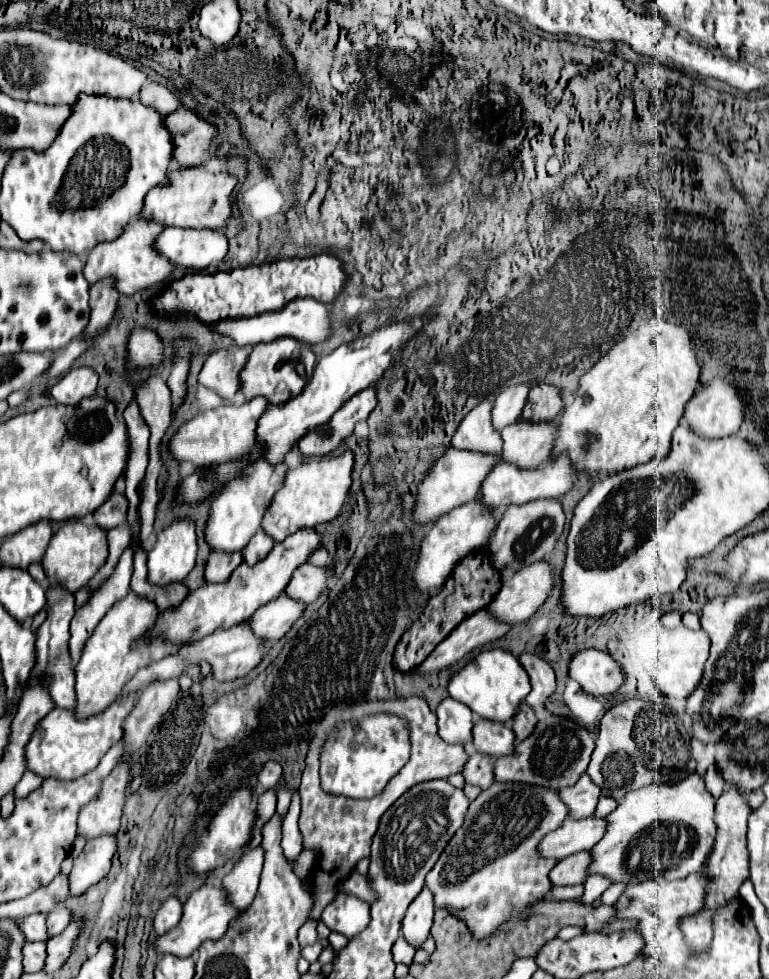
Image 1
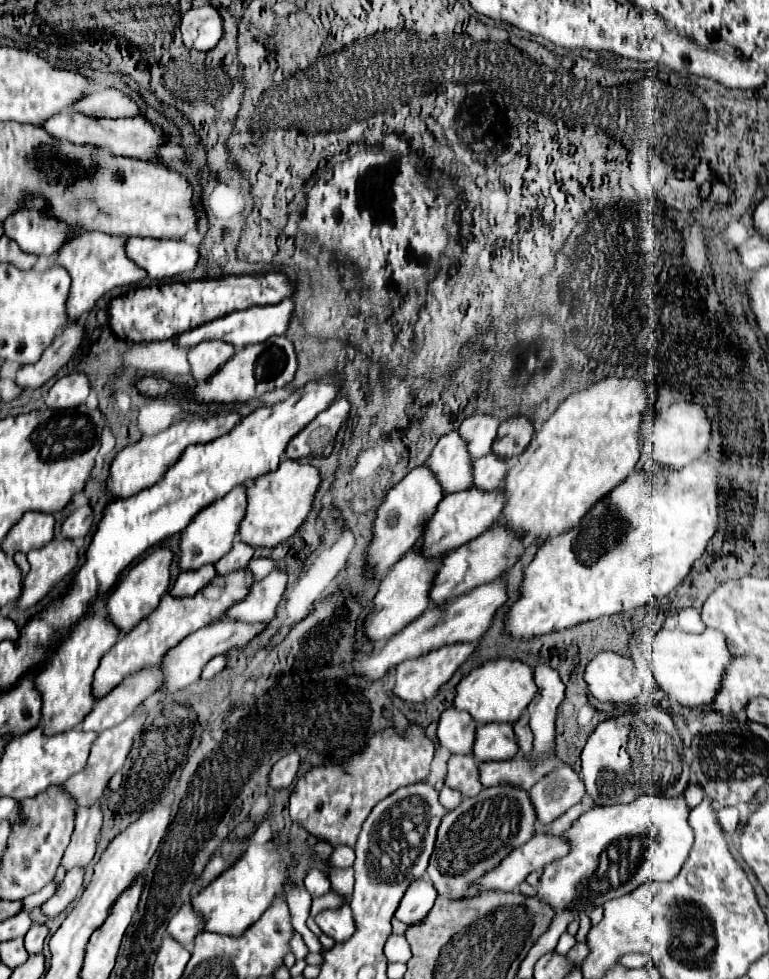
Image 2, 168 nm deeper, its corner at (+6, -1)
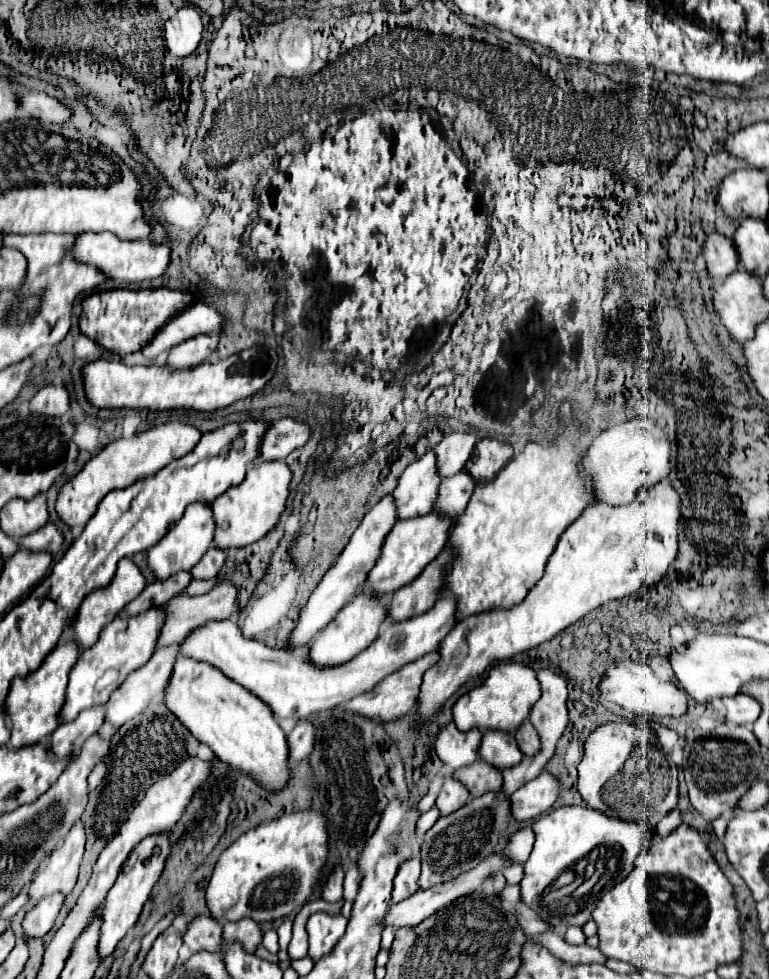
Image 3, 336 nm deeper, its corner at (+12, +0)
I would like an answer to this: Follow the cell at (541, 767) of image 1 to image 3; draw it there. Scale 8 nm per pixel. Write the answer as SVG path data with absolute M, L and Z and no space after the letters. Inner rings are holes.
M476 760L472 766L464 766L464 768L456 770L454 778L458 778L464 786L468 786L472 796L480 796L486 790L498 792L504 782L500 770L492 770L492 766L488 766L486 762L480 762L480 760Z

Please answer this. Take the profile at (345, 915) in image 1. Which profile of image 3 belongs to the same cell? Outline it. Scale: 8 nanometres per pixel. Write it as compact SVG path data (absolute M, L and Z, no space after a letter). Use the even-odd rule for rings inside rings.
M316 912L308 918L308 954L312 956L312 960L322 958L324 954L328 954L336 942L344 936L346 932L346 924L348 920L340 914L328 914L328 912Z

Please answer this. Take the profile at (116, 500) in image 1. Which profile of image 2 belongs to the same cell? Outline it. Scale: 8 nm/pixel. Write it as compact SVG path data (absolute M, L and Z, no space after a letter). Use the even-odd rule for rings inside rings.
M82 505L78 507L74 513L70 513L66 517L66 521L62 523L62 529L60 529L60 535L64 539L84 539L88 529L92 525L92 509L88 505Z

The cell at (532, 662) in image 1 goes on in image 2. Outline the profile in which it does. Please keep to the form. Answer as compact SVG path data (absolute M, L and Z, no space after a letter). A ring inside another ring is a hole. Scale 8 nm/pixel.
M538 665L534 669L534 679L538 685L538 695L528 705L530 727L534 733L534 749L528 755L532 761L536 757L548 757L554 751L556 741L556 713L564 701L564 689L556 669L548 665Z

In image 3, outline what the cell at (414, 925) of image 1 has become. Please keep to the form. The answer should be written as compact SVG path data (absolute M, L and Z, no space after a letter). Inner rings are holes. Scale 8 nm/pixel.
M412 858L404 862L394 878L394 890L392 890L392 904L402 902L404 898L418 892L418 878L420 878L420 858Z

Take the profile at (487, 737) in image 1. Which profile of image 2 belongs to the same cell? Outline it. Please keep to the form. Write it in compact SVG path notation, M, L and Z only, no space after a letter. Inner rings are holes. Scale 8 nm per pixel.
M508 723L478 725L474 757L478 761L508 761L516 757L516 735Z

